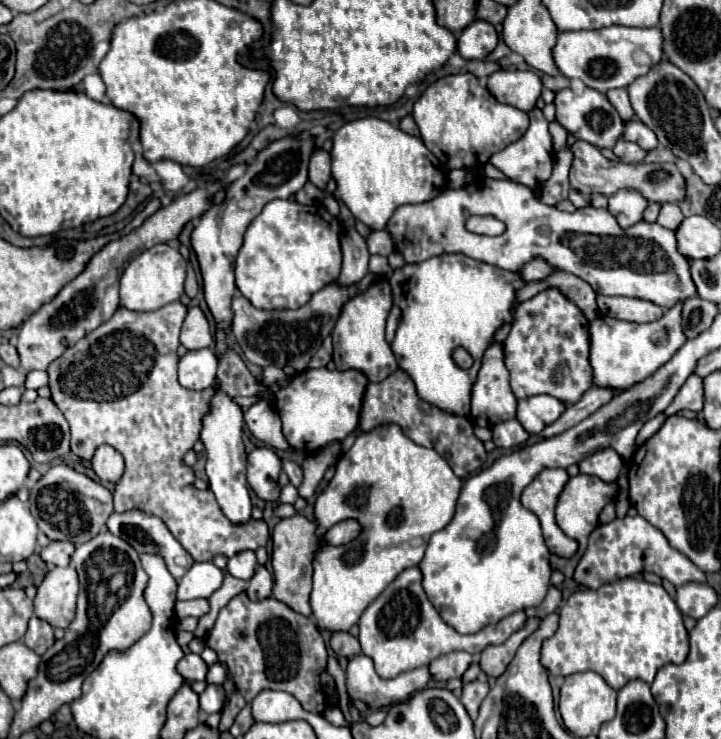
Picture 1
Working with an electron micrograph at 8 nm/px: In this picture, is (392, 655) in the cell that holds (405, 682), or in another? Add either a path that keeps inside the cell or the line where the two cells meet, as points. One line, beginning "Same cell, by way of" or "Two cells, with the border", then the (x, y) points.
Two cells, with the border (362, 652), (371, 658), (374, 662), (376, 673), (384, 679), (391, 679), (400, 673), (411, 671), (416, 667), (429, 665)

